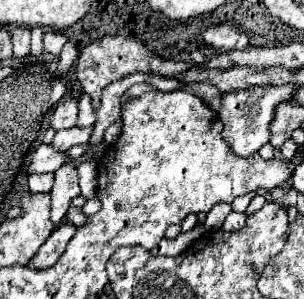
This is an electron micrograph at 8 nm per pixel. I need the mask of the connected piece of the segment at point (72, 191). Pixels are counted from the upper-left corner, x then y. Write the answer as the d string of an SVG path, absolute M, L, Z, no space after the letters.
M67 164L67 166L59 168L55 172L55 184L53 184L51 192L49 192L53 224L59 224L65 218L65 214L67 214L67 210L71 206L71 200L75 196L79 196L79 194L81 194L81 188L79 188L79 178L77 178L75 166Z

